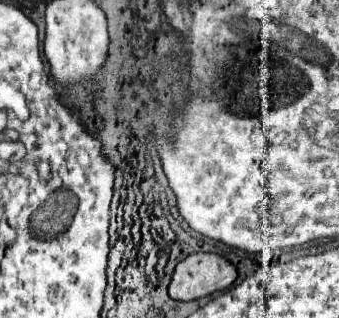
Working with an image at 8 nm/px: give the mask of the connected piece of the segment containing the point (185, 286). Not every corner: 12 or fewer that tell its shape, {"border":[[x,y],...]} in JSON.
{"border":[[193,253],[173,273],[169,295],[193,301],[227,289],[237,269]]}

